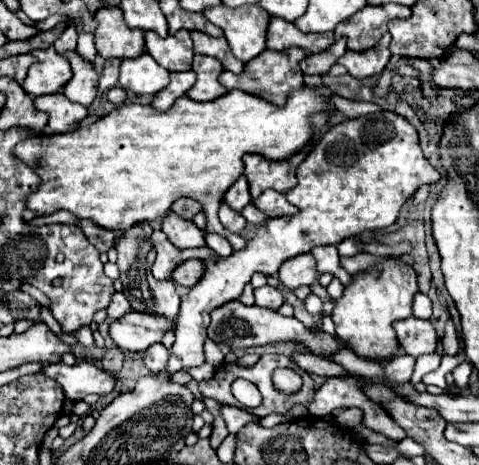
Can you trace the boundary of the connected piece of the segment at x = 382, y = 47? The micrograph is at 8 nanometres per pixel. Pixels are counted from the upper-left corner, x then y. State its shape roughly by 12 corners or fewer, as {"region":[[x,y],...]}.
{"region":[[391,35],[373,49],[347,51],[339,63],[357,79],[379,75],[391,57]]}

